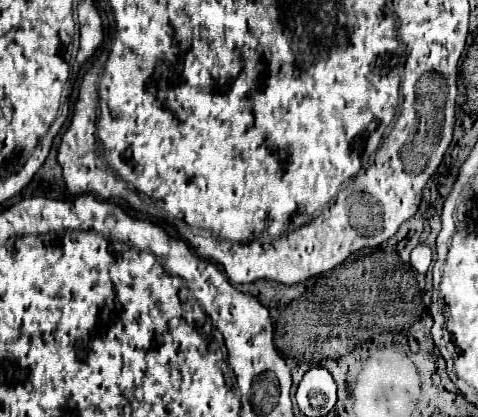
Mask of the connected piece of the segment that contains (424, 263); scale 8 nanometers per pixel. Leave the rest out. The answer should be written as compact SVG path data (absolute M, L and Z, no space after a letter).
M418 244L418 246L412 250L412 254L410 254L410 264L416 268L418 274L424 274L424 272L428 270L430 262L432 262L432 252L430 252L430 248L424 246L424 244Z

